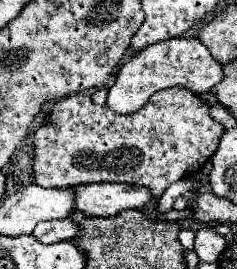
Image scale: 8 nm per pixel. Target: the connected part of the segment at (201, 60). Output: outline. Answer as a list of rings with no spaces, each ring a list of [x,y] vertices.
[[[171,38],[159,44],[151,44],[133,54],[117,72],[115,84],[109,88],[107,106],[119,114],[129,114],[145,106],[145,102],[157,90],[183,86],[195,94],[207,92],[221,80],[221,64],[211,58],[209,50],[195,38]]]

